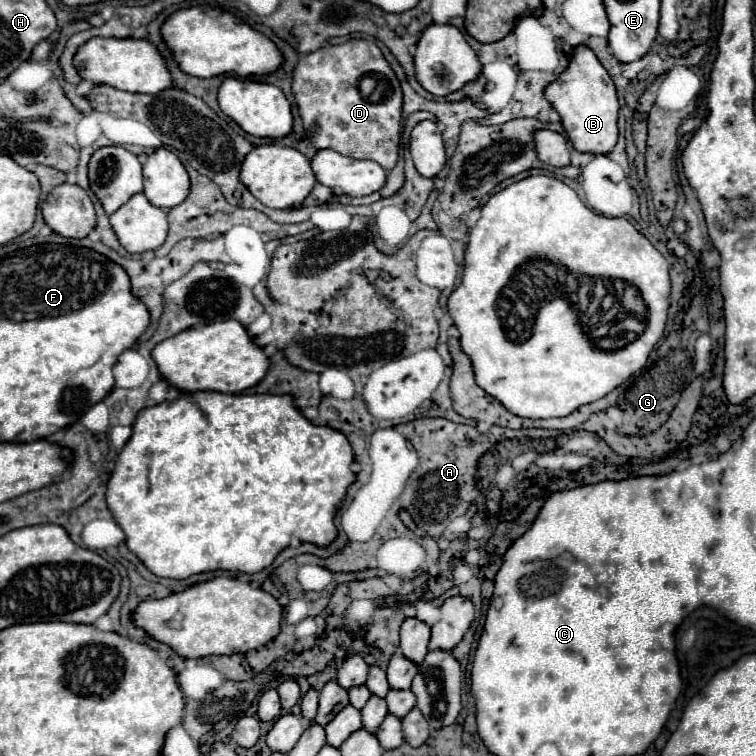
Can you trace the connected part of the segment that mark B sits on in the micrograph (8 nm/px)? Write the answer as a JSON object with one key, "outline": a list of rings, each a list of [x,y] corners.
{"outline":[[[575,46],[571,50],[571,60],[567,68],[547,84],[545,98],[561,116],[561,124],[565,128],[567,138],[579,152],[591,154],[607,154],[617,144],[617,116],[619,116],[619,102],[615,94],[615,84],[609,78],[607,70],[601,66],[597,56],[587,46]]]}

